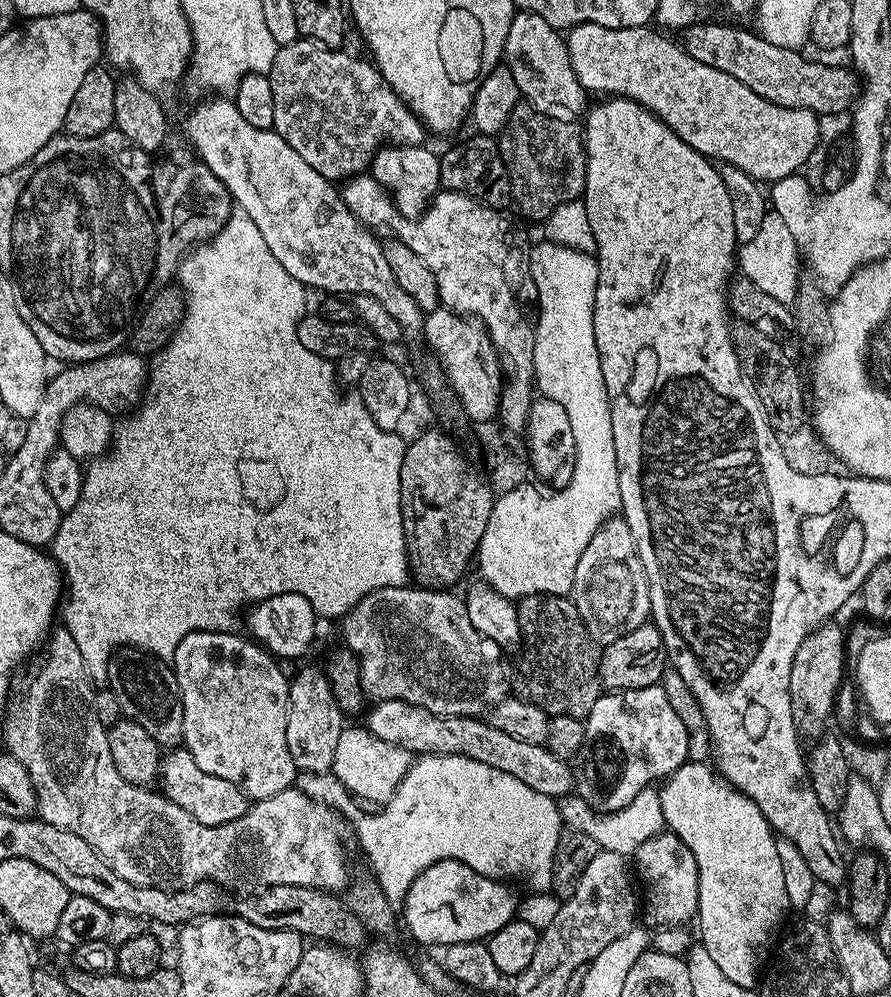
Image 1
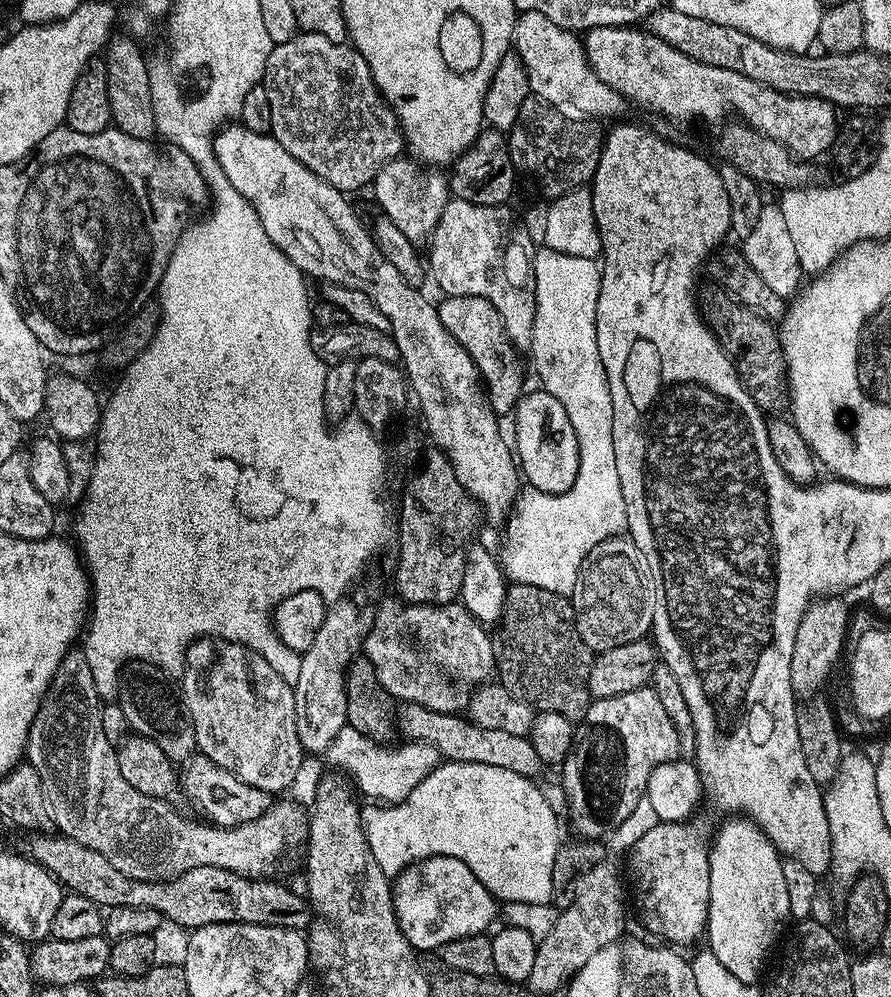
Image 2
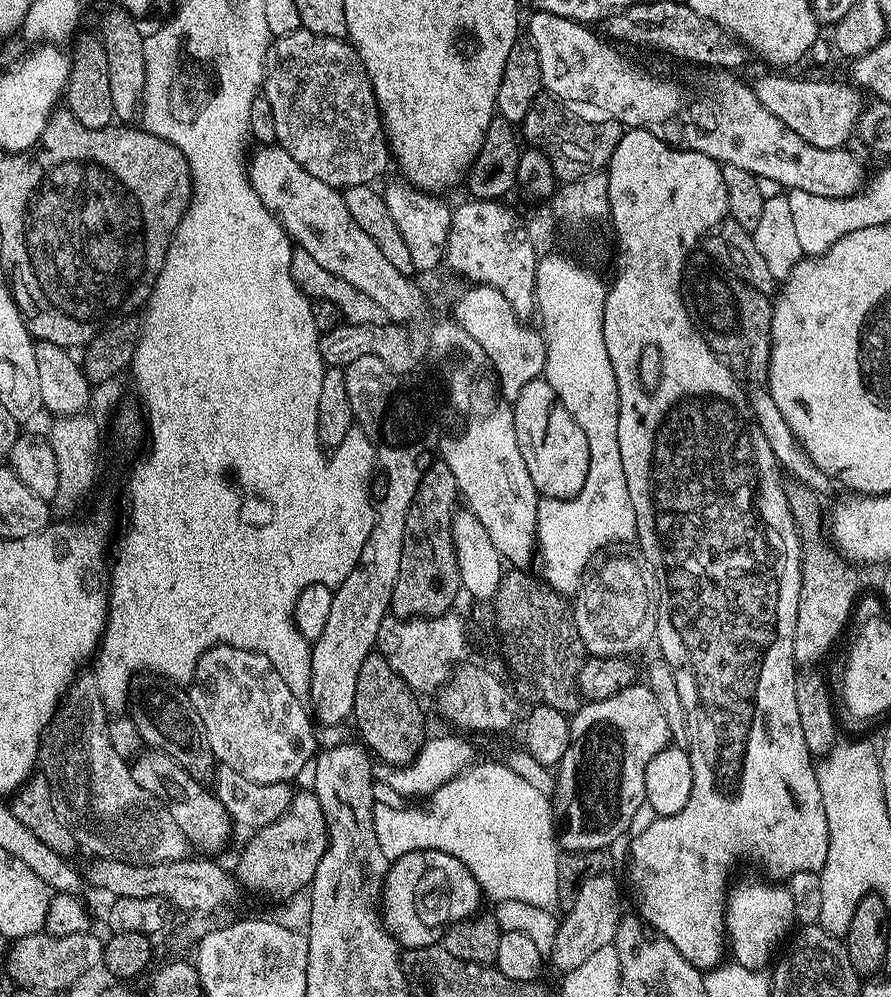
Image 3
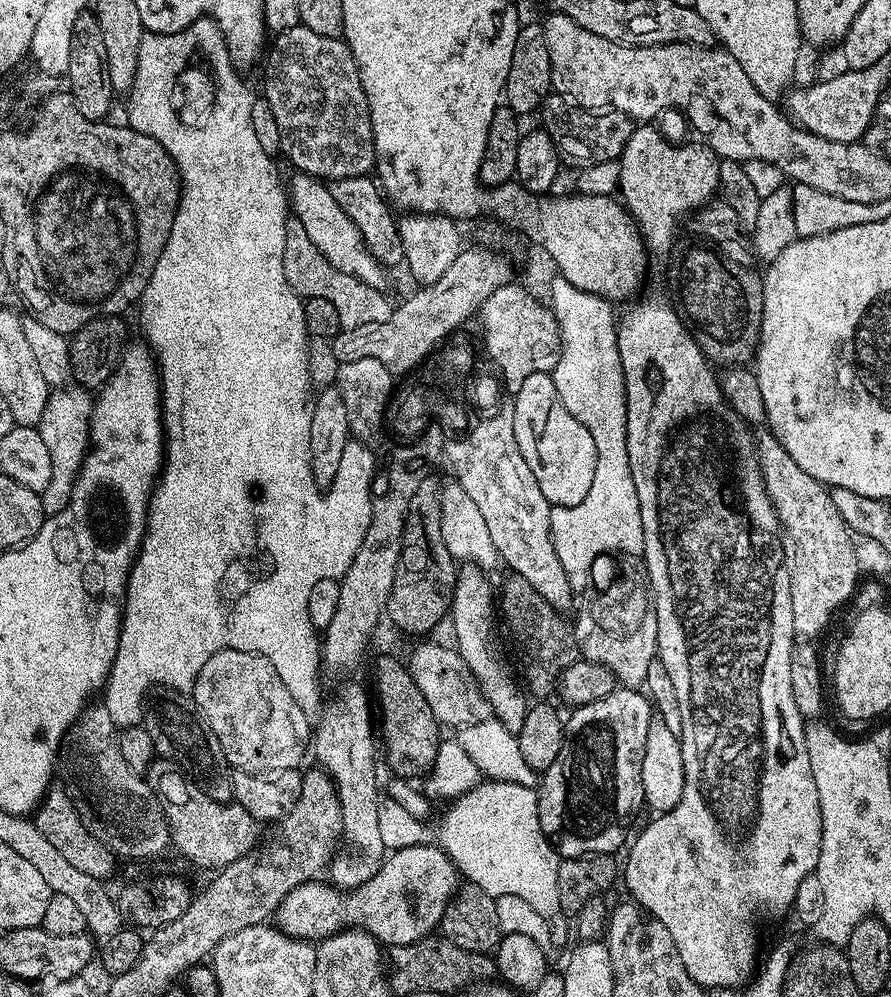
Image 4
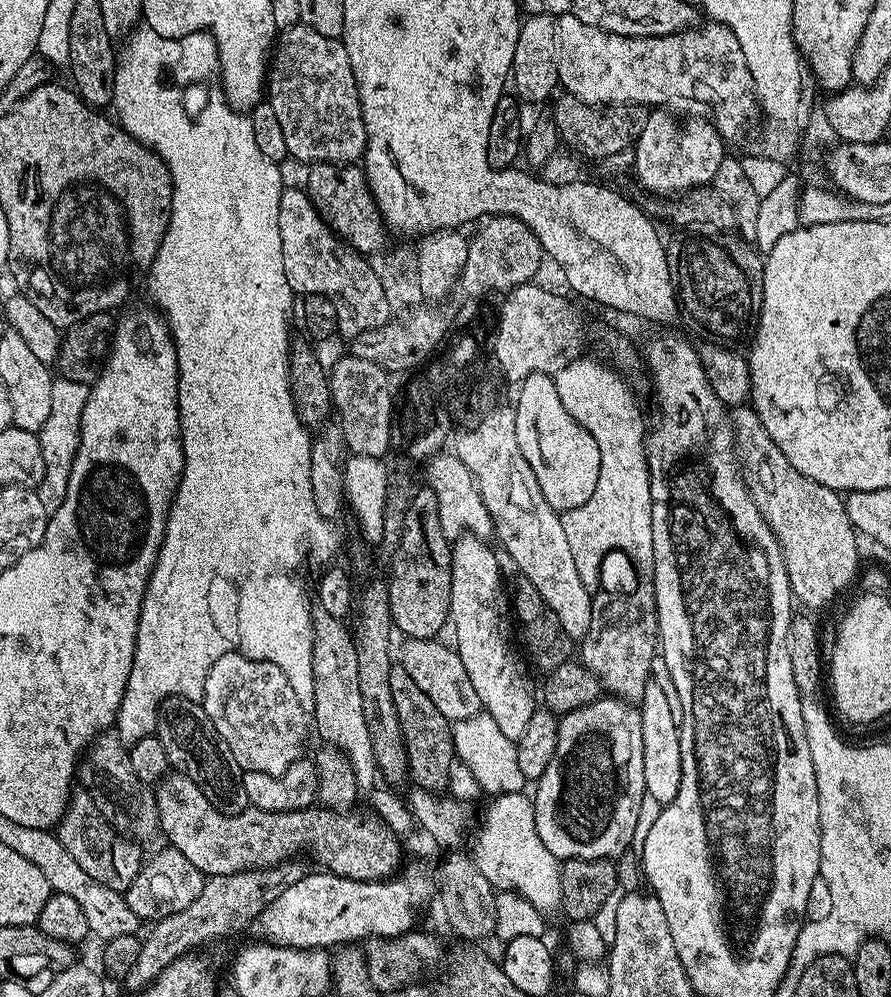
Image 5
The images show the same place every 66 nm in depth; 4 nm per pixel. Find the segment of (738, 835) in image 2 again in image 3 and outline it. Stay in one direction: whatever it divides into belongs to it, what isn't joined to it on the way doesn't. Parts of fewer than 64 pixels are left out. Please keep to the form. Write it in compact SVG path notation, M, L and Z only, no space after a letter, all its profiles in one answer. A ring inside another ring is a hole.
M758 882L734 888L727 893L724 912L729 953L733 961L744 969L765 969L768 960L773 959L775 947L780 942L782 944L795 927L794 900L786 886L776 888L766 882Z

